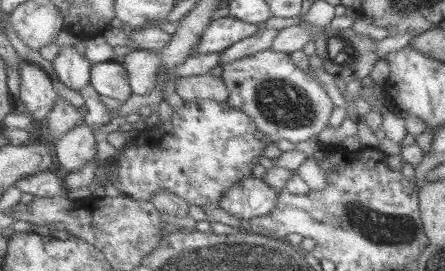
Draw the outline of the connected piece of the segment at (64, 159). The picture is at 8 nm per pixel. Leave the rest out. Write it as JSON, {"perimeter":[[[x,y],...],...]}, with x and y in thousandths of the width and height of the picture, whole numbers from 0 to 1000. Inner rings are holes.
{"perimeter":[[[180,454],[148,506],[121,520],[124,568],[142,635],[184,627],[218,583],[218,494],[196,458]]]}

